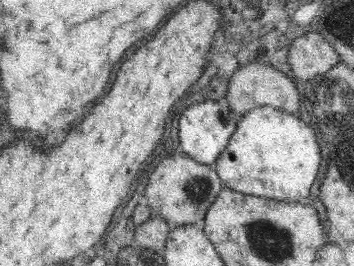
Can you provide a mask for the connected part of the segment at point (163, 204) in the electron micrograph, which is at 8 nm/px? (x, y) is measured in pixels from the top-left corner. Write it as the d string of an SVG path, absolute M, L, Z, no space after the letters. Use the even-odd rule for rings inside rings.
M183 152L162 160L149 179L142 185L140 193L147 197L153 215L166 222L178 225L193 225L205 220L206 210L214 204L218 192L224 187L216 169L211 165L195 162Z

